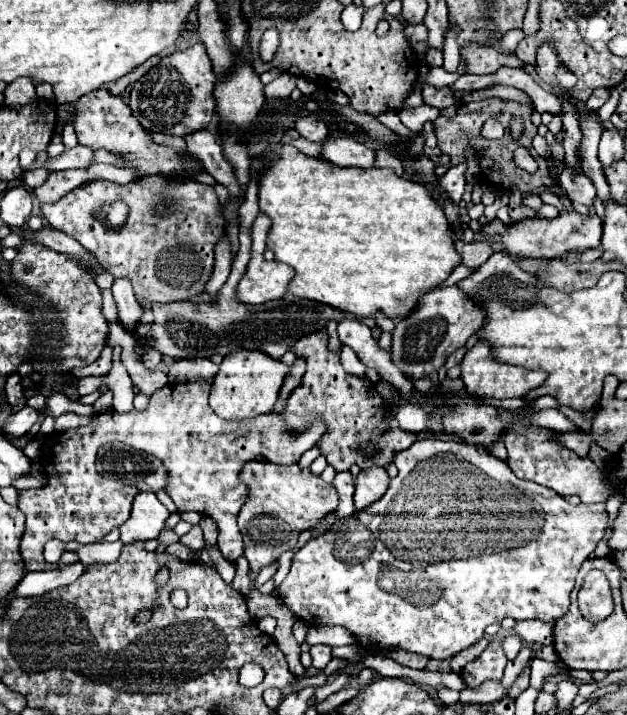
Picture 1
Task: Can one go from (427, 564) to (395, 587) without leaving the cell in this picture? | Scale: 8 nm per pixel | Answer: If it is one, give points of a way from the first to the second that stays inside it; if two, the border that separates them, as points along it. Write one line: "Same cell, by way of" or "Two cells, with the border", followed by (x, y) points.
Same cell, by way of (413, 581)

